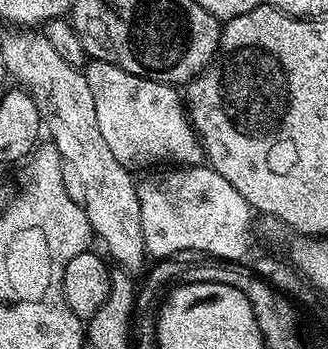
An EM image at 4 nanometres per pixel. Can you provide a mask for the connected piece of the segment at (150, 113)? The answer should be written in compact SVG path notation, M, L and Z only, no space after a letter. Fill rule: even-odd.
M92 61L90 65L87 83L91 86L93 104L97 108L97 128L105 144L109 144L109 152L117 156L122 166L198 165L204 159L199 138L174 85L153 78L129 80L128 71L111 63Z

